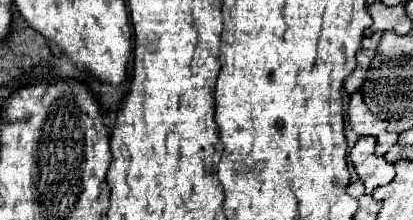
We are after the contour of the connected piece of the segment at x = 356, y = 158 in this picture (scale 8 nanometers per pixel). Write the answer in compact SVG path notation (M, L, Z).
M359 137L359 141L349 153L349 159L357 171L357 177L365 183L367 193L371 193L381 185L391 183L395 177L395 165L387 163L383 157L373 155L375 143L377 141L373 137Z

